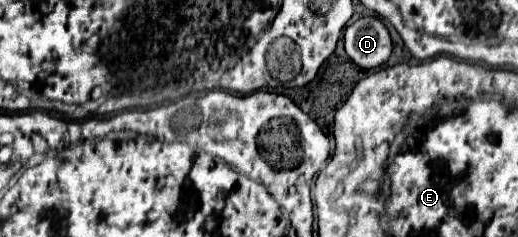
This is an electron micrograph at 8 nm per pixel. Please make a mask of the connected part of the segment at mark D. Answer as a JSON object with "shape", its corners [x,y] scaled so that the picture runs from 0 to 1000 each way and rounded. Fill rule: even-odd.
{"shape":[[[693,76],[666,127],[666,219],[697,287],[728,287],[755,236],[755,152],[743,101],[724,76]]]}

